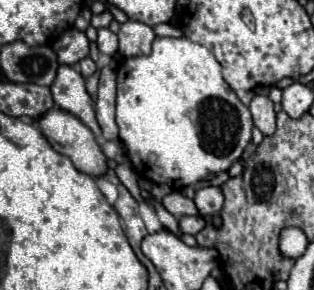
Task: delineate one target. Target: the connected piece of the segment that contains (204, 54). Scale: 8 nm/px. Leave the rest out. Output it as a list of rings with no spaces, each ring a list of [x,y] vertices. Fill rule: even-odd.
[[[156,37],[150,55],[124,59],[118,67],[118,95],[116,95],[116,123],[120,127],[120,141],[128,151],[128,159],[140,177],[152,183],[168,183],[174,189],[198,183],[208,173],[228,171],[240,159],[244,147],[252,139],[252,117],[238,95],[222,77],[220,63],[204,47],[188,37]]]

